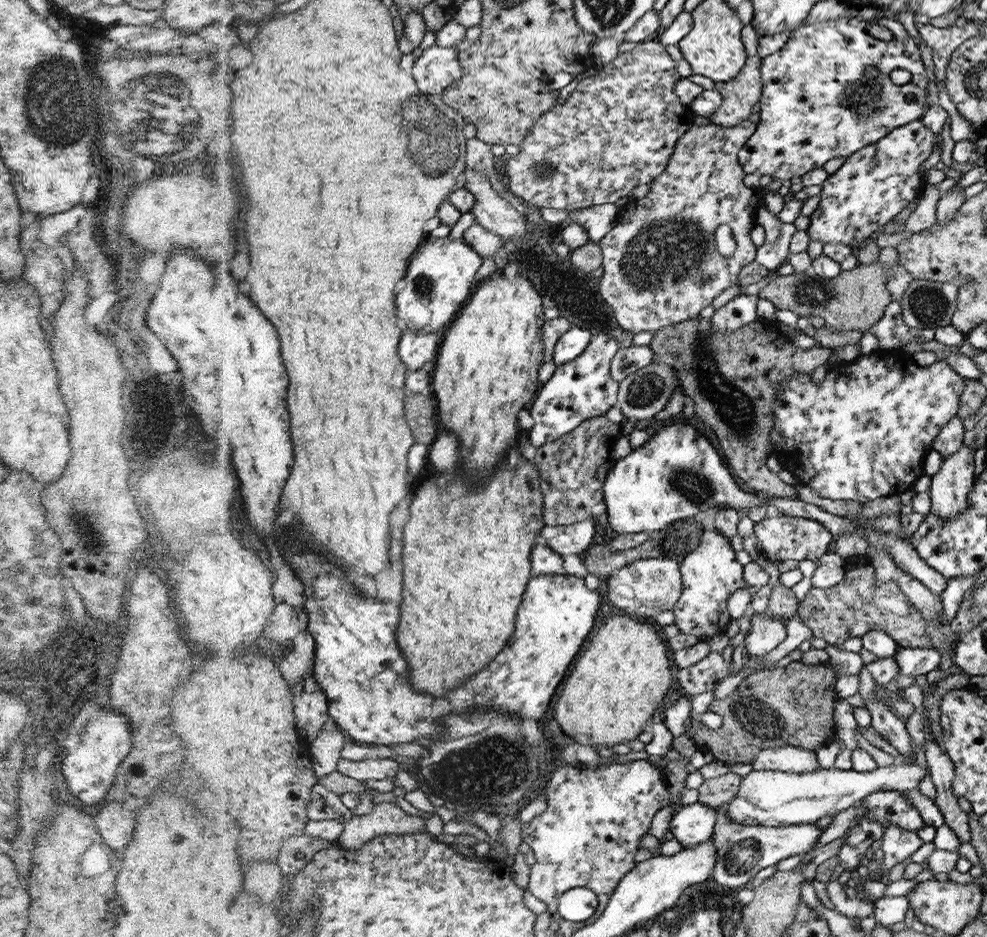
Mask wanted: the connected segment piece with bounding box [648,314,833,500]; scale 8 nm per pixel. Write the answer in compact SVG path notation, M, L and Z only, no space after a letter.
M699 314L684 322L654 331L652 342L648 347L654 349L652 362L666 363L677 370L685 395L690 396L694 401L695 416L708 424L719 438L720 450L726 453L724 457L734 469L734 474L763 497L774 499L787 497L791 500L799 500L796 486L784 484L778 477L778 473L770 471L766 466L768 438L772 430L770 414L774 404L774 389L778 389L778 385L784 387L784 383L794 375L812 374L820 364L825 364L829 360L833 349L818 345L810 350L802 350L794 346L788 335L780 331L773 322L758 319L730 332L714 327L710 319L700 317Z

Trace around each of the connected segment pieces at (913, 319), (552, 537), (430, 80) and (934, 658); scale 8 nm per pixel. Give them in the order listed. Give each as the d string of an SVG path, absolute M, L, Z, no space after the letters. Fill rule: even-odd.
M914 279L903 292L898 302L906 326L936 330L940 326L950 325L957 308L958 286Z
M584 520L566 526L547 525L541 531L540 540L565 559L567 556L579 555L589 549L594 534L594 520Z
M433 45L416 59L413 76L426 94L445 94L450 86L463 78L459 52Z
M898 646L898 652L894 658L898 661L900 674L915 678L919 674L927 674L938 667L940 652L934 646L928 648Z

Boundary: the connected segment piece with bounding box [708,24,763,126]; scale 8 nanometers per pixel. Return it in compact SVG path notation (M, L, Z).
M746 24L741 36L748 54L745 68L732 81L714 85L714 89L722 95L722 104L708 118L720 126L736 126L742 120L747 120L752 112L752 106L758 104L762 96L762 58L757 56L759 35L754 25Z

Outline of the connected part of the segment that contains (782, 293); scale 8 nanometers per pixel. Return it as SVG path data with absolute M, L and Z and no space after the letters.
M880 261L870 264L857 264L853 269L841 271L840 275L832 280L820 278L812 272L792 273L790 275L772 276L772 281L760 290L758 298L767 298L774 304L777 310L790 310L802 317L820 316L825 319L826 327L836 331L862 331L870 330L876 322L880 321L882 314L885 314L886 306L892 302L892 293L887 288L888 275Z

